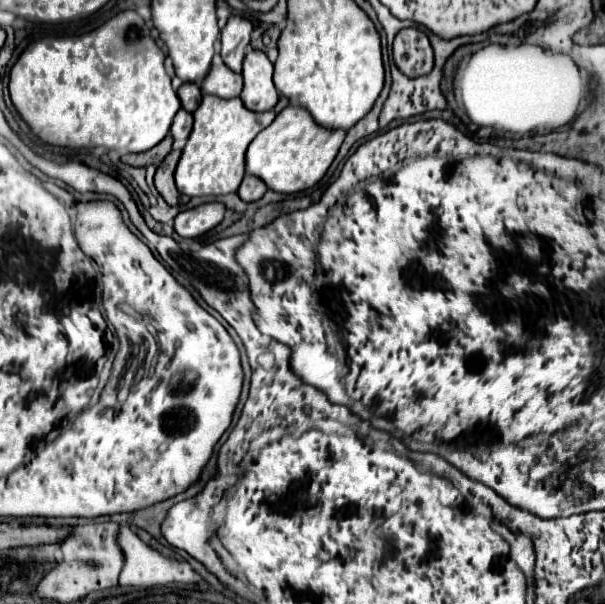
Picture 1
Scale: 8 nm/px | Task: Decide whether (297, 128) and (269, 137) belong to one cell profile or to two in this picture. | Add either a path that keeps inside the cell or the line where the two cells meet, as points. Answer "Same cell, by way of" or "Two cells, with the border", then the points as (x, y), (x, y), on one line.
Same cell, by way of (283, 132)

